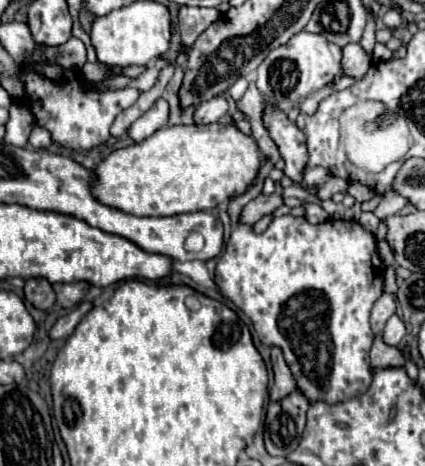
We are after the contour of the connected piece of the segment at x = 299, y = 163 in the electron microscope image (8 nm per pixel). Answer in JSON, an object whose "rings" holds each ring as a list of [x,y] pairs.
{"rings":[[[266,110],[264,124],[270,130],[272,140],[278,144],[280,154],[286,162],[284,174],[296,184],[304,186],[308,194],[316,194],[318,186],[306,186],[304,170],[306,170],[306,134],[298,128],[296,122],[288,120],[288,116],[280,110]]]}

